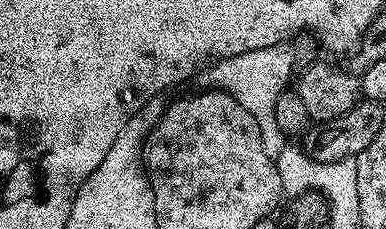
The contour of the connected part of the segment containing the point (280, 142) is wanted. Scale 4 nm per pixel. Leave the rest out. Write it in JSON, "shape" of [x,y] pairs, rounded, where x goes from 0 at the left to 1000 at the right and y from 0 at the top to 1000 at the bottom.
{"shape":[[[741,188],[560,262],[534,301],[534,332],[539,389],[591,402],[604,428],[630,445],[635,480],[658,489],[681,629],[694,655],[746,642],[749,598],[718,550],[715,511],[718,428],[728,428],[728,410],[746,397],[751,367],[744,362],[751,349],[756,362],[759,349],[759,227]]]}

